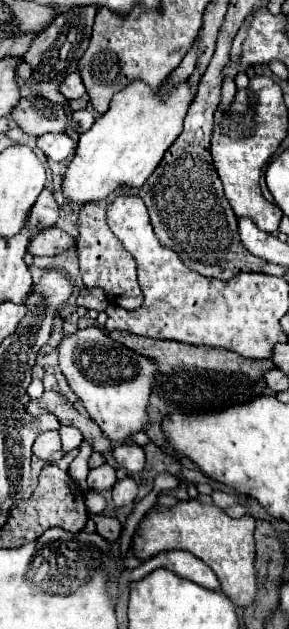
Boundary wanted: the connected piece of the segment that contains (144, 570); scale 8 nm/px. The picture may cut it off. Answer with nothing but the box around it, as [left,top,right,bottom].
[118,551,220,593]

